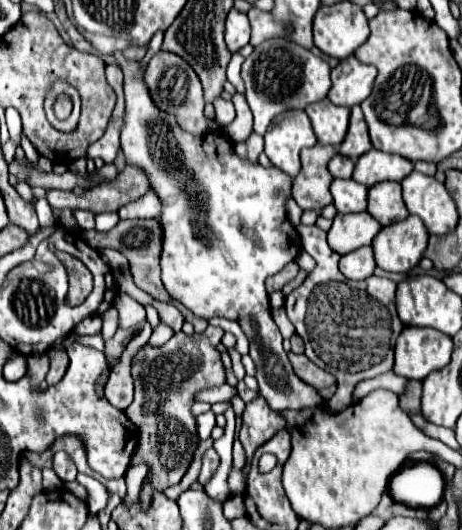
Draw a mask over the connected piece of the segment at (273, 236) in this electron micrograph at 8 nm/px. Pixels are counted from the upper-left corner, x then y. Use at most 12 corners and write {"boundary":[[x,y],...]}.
{"boundary":[[122,52],[128,164],[162,198],[166,292],[236,320],[260,394],[322,406],[264,280],[300,252],[292,178],[192,136]]}

